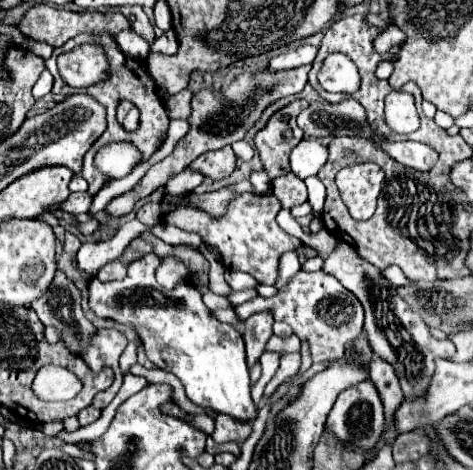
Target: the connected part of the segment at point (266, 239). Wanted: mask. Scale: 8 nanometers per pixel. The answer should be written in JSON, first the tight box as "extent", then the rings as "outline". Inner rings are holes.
{"extent":[164,193,296,285],"outline":[[[246,193],[246,195],[238,195],[230,203],[230,209],[222,219],[214,219],[196,207],[178,207],[176,211],[168,213],[164,221],[184,231],[200,233],[206,243],[214,245],[220,251],[222,261],[228,269],[244,271],[252,275],[258,283],[272,285],[276,281],[276,265],[280,255],[284,251],[292,251],[290,247],[294,247],[294,239],[296,239],[288,235],[284,229],[280,229],[280,225],[276,223],[278,211],[280,211],[280,201],[274,195]],[[270,273],[274,273],[274,279],[270,279]]]}

